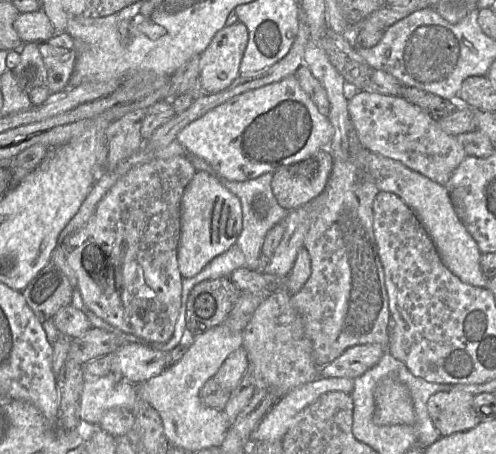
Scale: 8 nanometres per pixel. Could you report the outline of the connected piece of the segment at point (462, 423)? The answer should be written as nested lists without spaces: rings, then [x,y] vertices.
[[[462,390],[437,391],[427,400],[427,411],[441,436],[475,427],[480,420],[473,407],[473,395]]]

